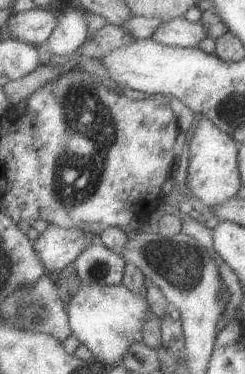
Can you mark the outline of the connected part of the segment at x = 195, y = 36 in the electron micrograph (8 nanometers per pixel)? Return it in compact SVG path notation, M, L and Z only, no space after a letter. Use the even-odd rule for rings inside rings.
M186 17L164 21L152 35L156 43L182 47L198 47L206 37L209 37L208 31L204 31L202 22L194 23Z

